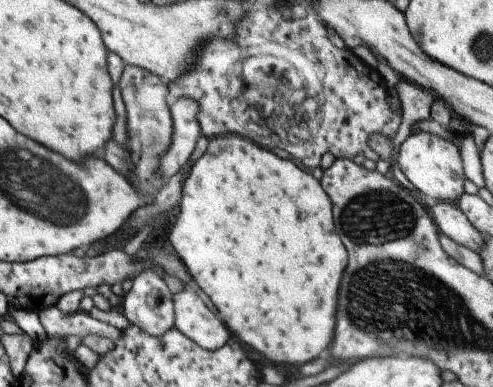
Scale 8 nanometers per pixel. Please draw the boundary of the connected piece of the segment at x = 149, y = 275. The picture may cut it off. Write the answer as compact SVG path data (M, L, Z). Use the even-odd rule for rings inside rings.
M147 269L140 272L134 282L132 288L123 296L122 316L138 325L138 328L144 328L150 336L162 336L164 332L168 332L174 326L174 294L170 291L164 279L160 278L154 270Z

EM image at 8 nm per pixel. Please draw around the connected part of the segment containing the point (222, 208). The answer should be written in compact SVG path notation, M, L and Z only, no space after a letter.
M222 135L211 137L206 152L194 161L184 188L182 188L182 200L180 200L180 214L168 236L170 244L177 252L177 257L187 268L196 284L206 294L220 312L224 324L238 338L239 342L248 351L254 351L264 360L272 364L288 364L288 366L302 366L314 358L320 356L322 350L326 350L334 338L334 326L336 326L336 304L338 304L338 288L340 280L346 268L346 248L338 234L334 232L334 220L332 220L332 204L330 198L320 188L320 182L312 174L300 170L290 160L278 158L276 154L268 152L268 149L260 148L252 144L251 140L241 135Z

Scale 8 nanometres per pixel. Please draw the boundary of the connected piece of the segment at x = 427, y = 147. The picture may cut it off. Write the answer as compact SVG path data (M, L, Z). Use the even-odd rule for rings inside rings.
M411 133L405 141L398 143L393 157L402 174L412 182L420 195L434 201L457 202L464 192L466 174L458 147L451 140L436 134Z

